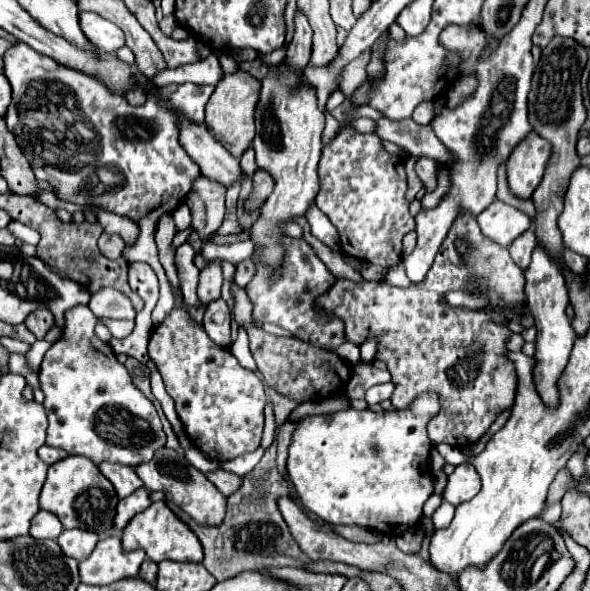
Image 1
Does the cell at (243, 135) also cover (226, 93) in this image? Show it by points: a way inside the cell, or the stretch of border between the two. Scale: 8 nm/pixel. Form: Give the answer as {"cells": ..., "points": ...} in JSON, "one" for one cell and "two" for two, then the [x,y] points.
{"cells":"one","points":[[235,113]]}

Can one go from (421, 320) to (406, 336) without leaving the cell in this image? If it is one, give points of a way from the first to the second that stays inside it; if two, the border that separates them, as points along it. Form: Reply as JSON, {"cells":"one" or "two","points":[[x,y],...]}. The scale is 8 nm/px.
{"cells":"one","points":[[411,325]]}

